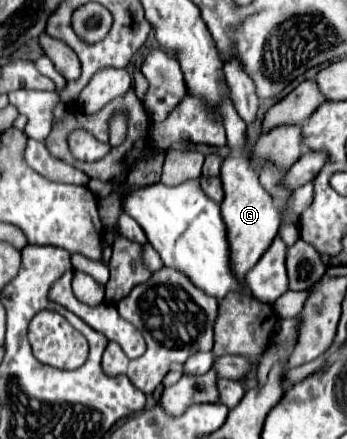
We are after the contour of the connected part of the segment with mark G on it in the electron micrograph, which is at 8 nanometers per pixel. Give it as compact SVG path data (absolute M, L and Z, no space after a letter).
M232 101L222 105L222 125L226 129L230 157L224 159L220 179L224 185L224 201L222 201L222 221L226 225L226 237L230 237L230 261L234 261L234 273L244 277L262 253L270 247L274 235L280 227L280 213L278 207L272 207L270 193L258 183L258 173L250 163L248 153L244 153L244 121L238 117Z

